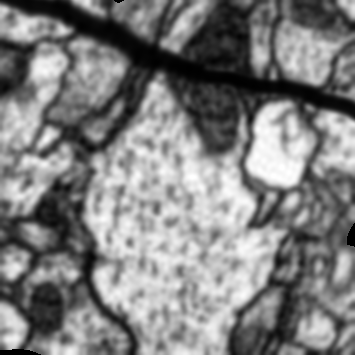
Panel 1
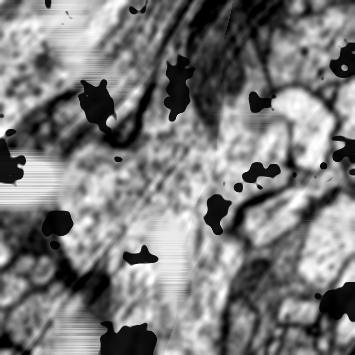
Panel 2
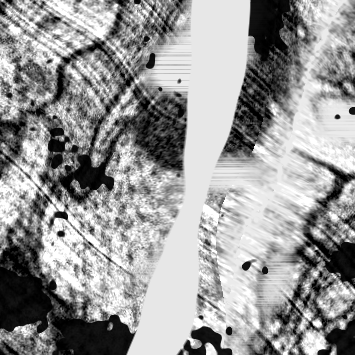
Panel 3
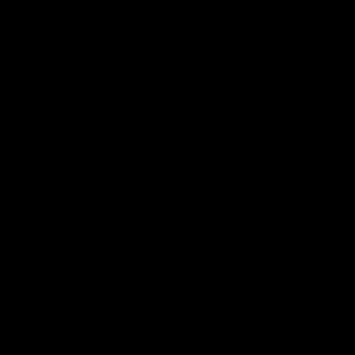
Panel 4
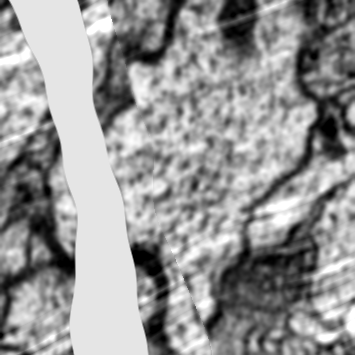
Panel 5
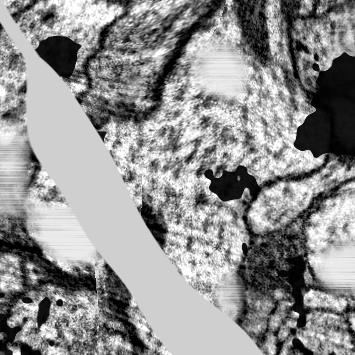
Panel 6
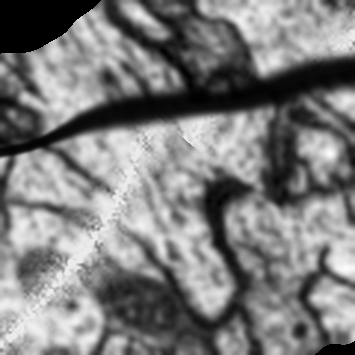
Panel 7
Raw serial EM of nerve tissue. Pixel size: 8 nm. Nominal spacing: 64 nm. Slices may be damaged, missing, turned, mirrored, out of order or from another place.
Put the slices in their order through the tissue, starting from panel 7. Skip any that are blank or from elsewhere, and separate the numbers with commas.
7, 5, 6, 2, 3, 1

